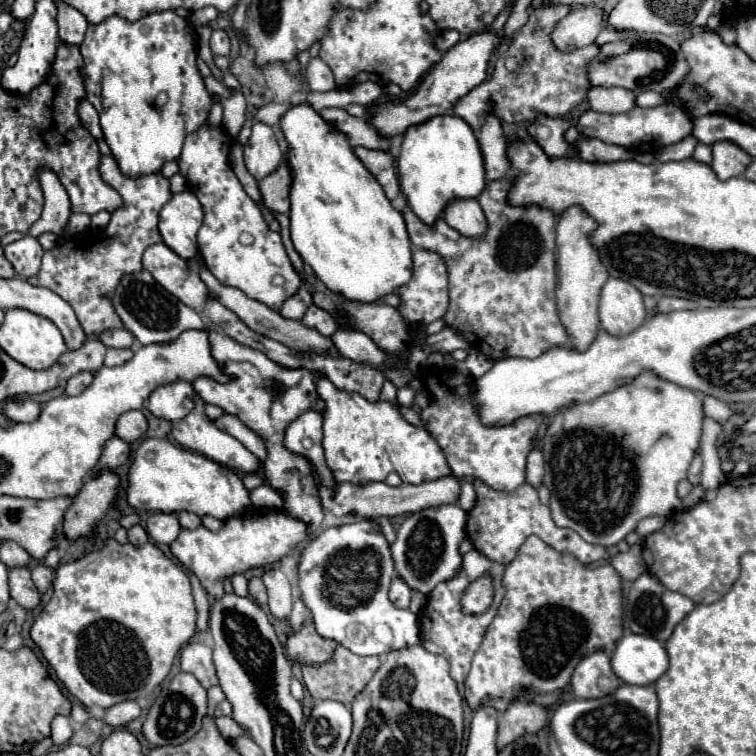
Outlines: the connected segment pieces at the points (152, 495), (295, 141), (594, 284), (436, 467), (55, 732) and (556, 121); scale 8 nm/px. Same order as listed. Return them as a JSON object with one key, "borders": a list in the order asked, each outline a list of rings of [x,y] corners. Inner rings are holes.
{"borders":[[[[147,438],[137,448],[129,468],[127,502],[129,506],[147,512],[187,510],[197,516],[209,514],[219,520],[227,520],[233,512],[241,512],[241,508],[253,508],[249,490],[231,468],[161,438]]],[[[299,104],[285,112],[281,130],[289,142],[289,164],[293,170],[291,184],[291,240],[303,262],[311,266],[315,276],[337,296],[349,302],[373,304],[383,296],[395,292],[411,280],[413,254],[405,218],[395,210],[385,196],[381,184],[357,160],[345,134],[335,132],[321,116],[309,106]]],[[[569,208],[561,214],[557,222],[555,270],[557,312],[561,318],[561,324],[565,326],[571,348],[577,348],[577,352],[585,352],[589,344],[593,342],[593,336],[599,332],[599,316],[597,316],[597,302],[599,292],[609,278],[605,266],[599,260],[599,252],[589,244],[589,234],[595,230],[595,220],[589,218],[581,208]]],[[[331,388],[329,394],[323,396],[325,412],[323,412],[323,450],[325,460],[331,472],[335,474],[337,482],[353,482],[353,484],[367,484],[367,482],[383,482],[387,474],[397,472],[405,484],[421,484],[425,480],[437,480],[451,474],[451,468],[437,446],[437,442],[429,436],[425,428],[409,424],[393,404],[389,402],[367,402],[363,396],[353,392],[341,392]]],[[[57,715],[51,724],[51,740],[53,740],[53,744],[55,744],[55,746],[67,744],[72,734],[69,718],[63,715]]],[[[539,116],[531,126],[529,134],[533,140],[545,150],[547,156],[577,156],[575,150],[569,150],[569,144],[563,140],[565,130],[569,128],[569,122],[561,118],[549,118],[549,116]]]]}

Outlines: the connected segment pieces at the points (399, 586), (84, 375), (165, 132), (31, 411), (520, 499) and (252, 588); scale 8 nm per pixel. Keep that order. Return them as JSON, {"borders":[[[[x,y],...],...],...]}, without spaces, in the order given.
{"borders":[[[[393,578],[391,582],[391,590],[389,590],[389,600],[397,606],[397,608],[409,608],[409,600],[411,600],[411,588],[401,580],[401,578]]],[[[79,372],[79,374],[71,376],[67,380],[67,386],[65,386],[65,396],[77,396],[77,394],[81,394],[91,382],[93,382],[91,372]]],[[[173,10],[151,12],[137,22],[109,16],[99,24],[89,24],[81,44],[81,54],[85,60],[83,74],[87,100],[99,112],[105,142],[109,144],[121,172],[125,176],[137,178],[159,172],[165,162],[179,158],[185,136],[205,124],[213,104],[195,64],[197,50],[191,22],[179,18]]],[[[29,398],[27,400],[7,400],[3,404],[3,412],[13,422],[29,422],[29,420],[37,420],[37,416],[41,414],[41,404]]],[[[475,480],[473,484],[475,484],[475,492],[477,492],[477,502],[467,518],[467,536],[471,538],[475,548],[481,554],[489,556],[491,560],[497,560],[499,564],[507,566],[513,560],[513,556],[517,554],[519,546],[533,534],[539,536],[543,542],[547,542],[557,552],[565,552],[565,554],[575,556],[581,564],[609,558],[609,554],[603,546],[587,544],[577,532],[573,532],[569,528],[559,528],[553,522],[549,508],[539,502],[537,490],[533,486],[523,484],[513,492],[497,492],[479,480]]],[[[251,578],[251,580],[249,580],[249,596],[251,596],[257,604],[265,604],[265,602],[267,602],[267,590],[265,590],[261,578]]]]}

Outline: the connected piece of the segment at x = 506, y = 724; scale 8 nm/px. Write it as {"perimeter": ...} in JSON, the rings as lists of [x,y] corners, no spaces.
{"perimeter":[[[515,700],[499,718],[497,718],[497,750],[505,748],[517,736],[535,734],[547,722],[547,710],[531,704],[527,700]]]}

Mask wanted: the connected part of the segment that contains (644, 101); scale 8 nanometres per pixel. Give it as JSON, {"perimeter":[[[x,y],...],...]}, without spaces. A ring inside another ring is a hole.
{"perimeter":[[[639,92],[637,98],[635,98],[637,106],[657,106],[661,102],[665,102],[665,98],[657,92]]]}

